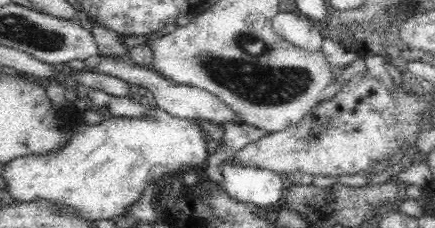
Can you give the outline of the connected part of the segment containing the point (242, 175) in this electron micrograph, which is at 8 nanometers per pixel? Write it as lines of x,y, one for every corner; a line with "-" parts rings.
228,157
219,166
221,188
235,201
279,209
284,201
279,173
256,167
238,166

